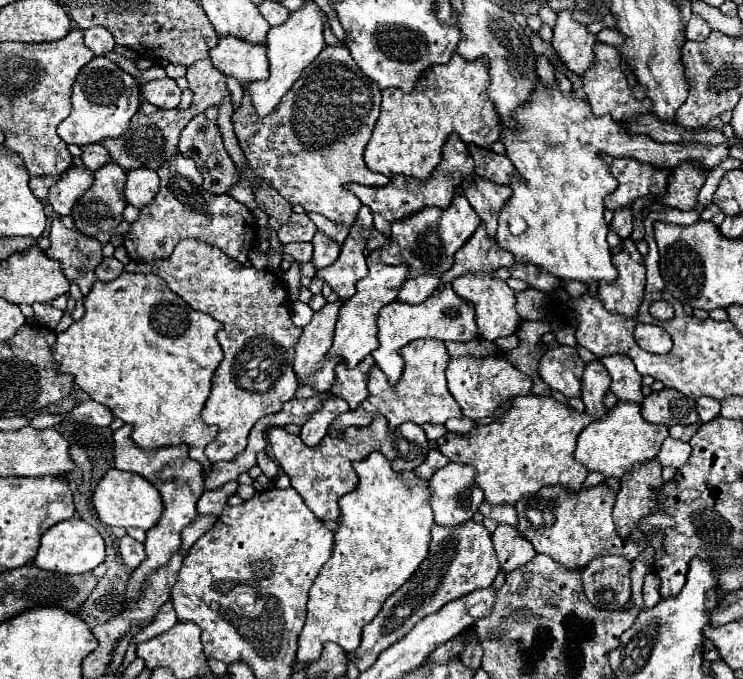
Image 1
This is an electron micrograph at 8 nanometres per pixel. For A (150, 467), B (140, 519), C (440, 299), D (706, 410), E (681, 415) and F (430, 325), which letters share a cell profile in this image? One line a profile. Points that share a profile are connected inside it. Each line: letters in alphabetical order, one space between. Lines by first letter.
A
B
C F
D
E

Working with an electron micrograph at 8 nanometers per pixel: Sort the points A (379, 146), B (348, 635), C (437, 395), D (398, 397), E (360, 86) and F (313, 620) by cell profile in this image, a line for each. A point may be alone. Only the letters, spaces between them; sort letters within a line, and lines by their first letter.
A
B F
C D
E

